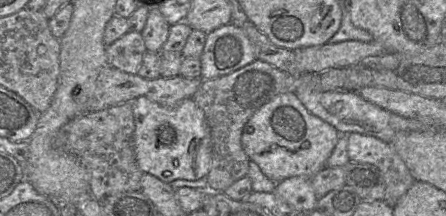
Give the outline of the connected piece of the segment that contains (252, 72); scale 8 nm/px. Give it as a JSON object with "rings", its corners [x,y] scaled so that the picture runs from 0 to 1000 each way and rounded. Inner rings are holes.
{"rings":[[[572,273],[509,347],[453,370],[433,458],[457,519],[473,625],[473,773],[464,810],[462,880],[502,889],[527,838],[554,815],[561,736],[543,681],[540,634],[549,574],[585,491],[621,440],[661,431],[668,407],[717,426],[769,417],[776,361],[776,315],[679,338],[661,356],[599,287]]]}

